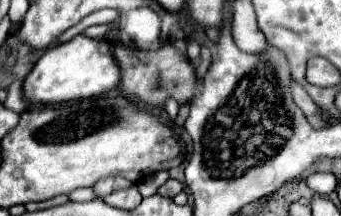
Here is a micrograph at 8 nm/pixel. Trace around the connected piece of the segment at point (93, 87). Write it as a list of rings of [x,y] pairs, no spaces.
[[[77,35],[67,43],[49,47],[45,55],[33,65],[23,81],[23,99],[29,105],[53,105],[77,99],[89,99],[115,89],[119,83],[119,69],[115,65],[109,43],[103,39],[89,39]]]

